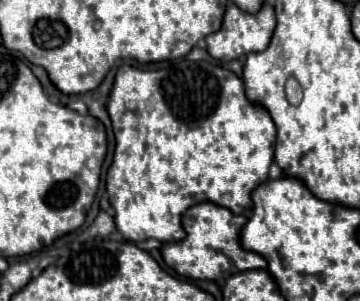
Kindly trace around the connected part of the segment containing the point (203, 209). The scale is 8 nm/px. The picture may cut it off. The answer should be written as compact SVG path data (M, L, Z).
M212 202L196 204L182 214L182 226L186 230L186 238L164 244L162 258L180 276L192 280L212 280L216 284L222 284L228 276L236 272L266 268L266 260L260 254L248 252L240 246L240 230L244 224L246 216L232 214L230 210L220 208Z

